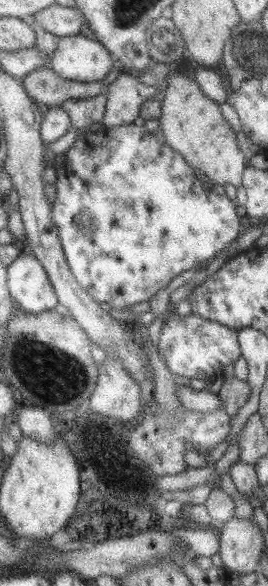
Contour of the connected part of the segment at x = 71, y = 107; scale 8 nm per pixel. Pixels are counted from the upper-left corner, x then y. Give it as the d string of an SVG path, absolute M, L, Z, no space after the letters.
M101 93L90 99L66 100L62 108L71 119L71 127L85 130L90 123L100 123L105 116L107 96Z

